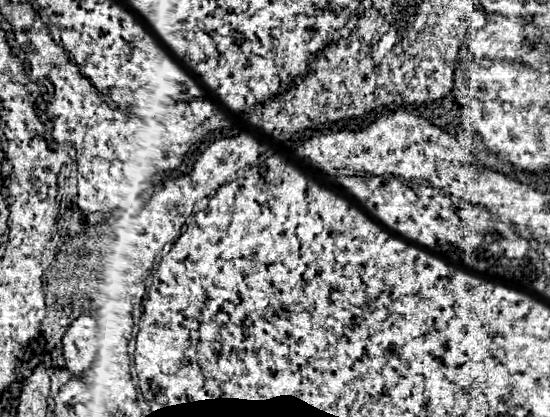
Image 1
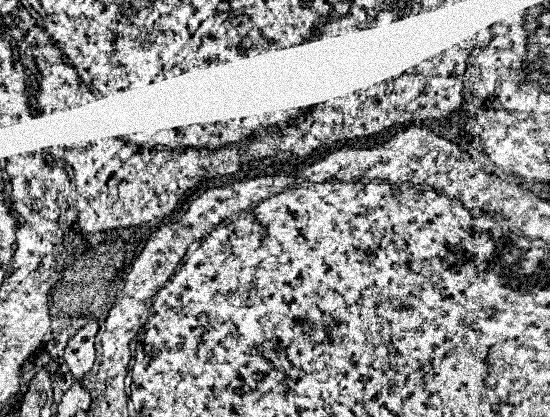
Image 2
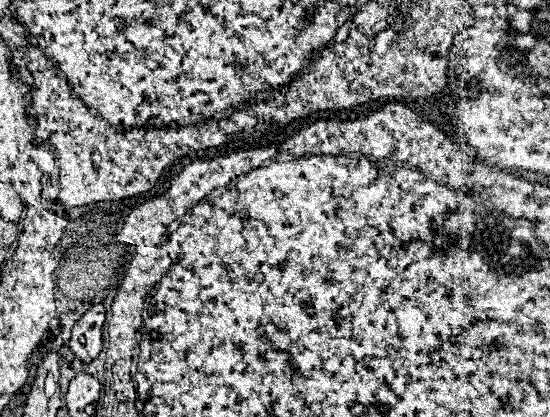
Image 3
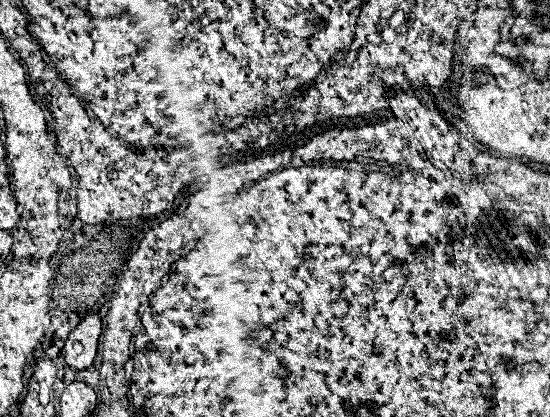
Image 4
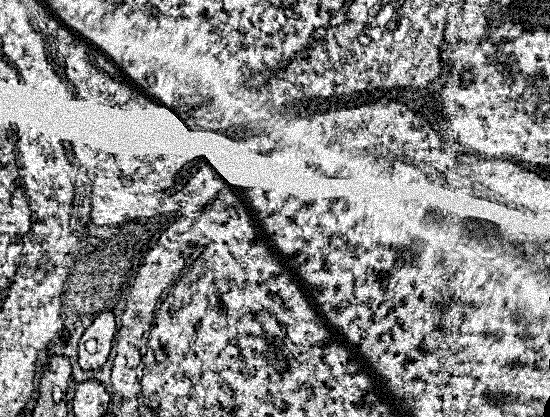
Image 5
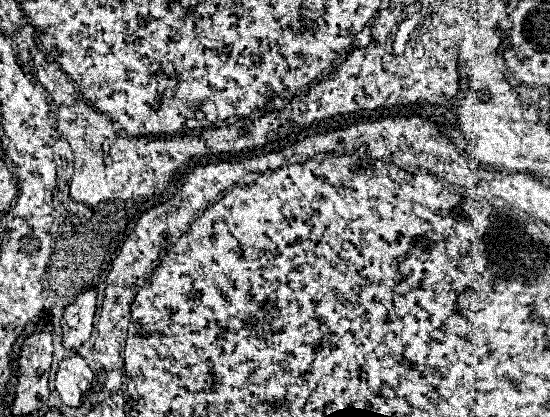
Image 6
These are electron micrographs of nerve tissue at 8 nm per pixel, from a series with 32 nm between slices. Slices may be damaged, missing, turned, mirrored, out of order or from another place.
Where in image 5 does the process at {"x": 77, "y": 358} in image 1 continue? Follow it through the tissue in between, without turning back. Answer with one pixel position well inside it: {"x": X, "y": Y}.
{"x": 94, "y": 347}

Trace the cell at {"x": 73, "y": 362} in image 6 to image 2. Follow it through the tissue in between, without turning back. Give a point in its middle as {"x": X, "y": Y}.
{"x": 76, "y": 399}

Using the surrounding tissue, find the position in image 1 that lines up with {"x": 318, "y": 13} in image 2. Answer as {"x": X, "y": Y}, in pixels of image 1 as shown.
{"x": 325, "y": 37}

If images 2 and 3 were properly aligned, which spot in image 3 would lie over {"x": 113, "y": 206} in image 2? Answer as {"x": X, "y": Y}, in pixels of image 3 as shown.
{"x": 96, "y": 184}

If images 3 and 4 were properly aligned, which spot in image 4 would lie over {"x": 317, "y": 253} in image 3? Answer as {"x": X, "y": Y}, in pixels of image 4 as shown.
{"x": 330, "y": 259}

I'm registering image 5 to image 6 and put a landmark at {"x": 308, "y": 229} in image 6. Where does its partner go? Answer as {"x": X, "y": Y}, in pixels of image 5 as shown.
{"x": 289, "y": 244}

